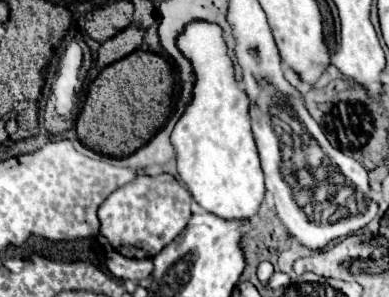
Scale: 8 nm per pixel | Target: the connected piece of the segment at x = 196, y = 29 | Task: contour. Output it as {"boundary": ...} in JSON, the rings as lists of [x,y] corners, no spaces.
{"boundary":[[[191,19],[183,31],[179,33],[175,41],[177,49],[185,59],[189,59],[193,67],[193,89],[191,89],[191,101],[187,103],[185,111],[181,113],[179,121],[175,123],[175,129],[171,133],[171,145],[177,151],[177,171],[181,181],[191,191],[193,199],[209,213],[215,213],[223,219],[247,219],[255,217],[259,213],[259,207],[265,197],[265,183],[263,183],[263,171],[257,155],[257,145],[251,131],[251,117],[249,117],[249,95],[241,87],[241,83],[235,77],[233,61],[229,57],[229,47],[223,39],[223,29],[205,19]]]}

